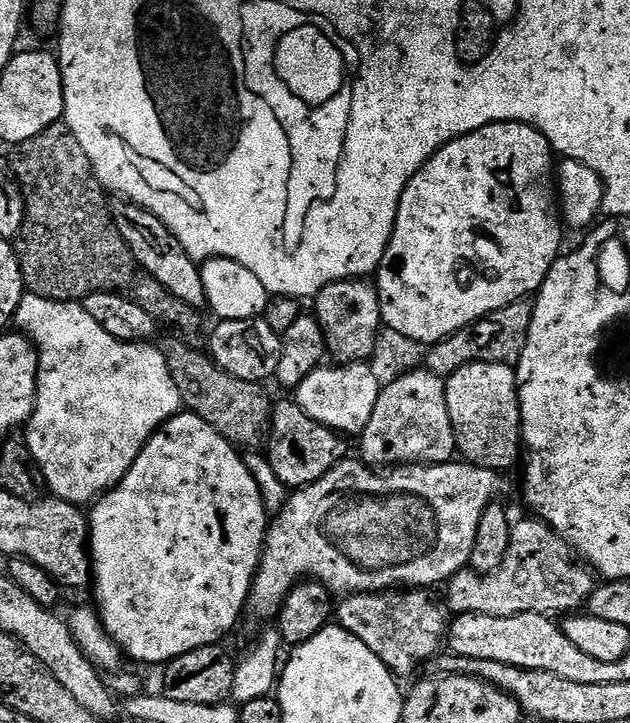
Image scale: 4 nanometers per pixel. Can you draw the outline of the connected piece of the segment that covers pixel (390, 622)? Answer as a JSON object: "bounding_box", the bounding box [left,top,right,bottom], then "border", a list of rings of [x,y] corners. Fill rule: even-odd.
{"bounding_box":[334,590,450,677],"border":[[[428,590],[357,592],[339,601],[334,620],[351,636],[357,636],[397,677],[412,676],[424,663],[435,661],[446,644],[450,612]]]}

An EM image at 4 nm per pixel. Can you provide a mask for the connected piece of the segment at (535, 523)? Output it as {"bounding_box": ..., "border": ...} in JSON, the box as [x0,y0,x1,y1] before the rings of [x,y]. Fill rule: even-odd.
{"bounding_box":[446,518,598,618],"border":[[[539,518],[516,520],[510,534],[510,550],[496,572],[482,575],[466,567],[446,582],[446,604],[453,613],[473,612],[494,618],[506,618],[533,612],[551,617],[552,612],[575,613],[587,605],[590,594],[598,587],[597,577],[581,562],[569,544],[549,524]]]}

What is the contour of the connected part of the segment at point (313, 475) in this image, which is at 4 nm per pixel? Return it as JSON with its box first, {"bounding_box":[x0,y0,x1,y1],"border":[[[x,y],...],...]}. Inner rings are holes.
{"bounding_box":[266,399,349,490],"border":[[[277,399],[272,405],[272,422],[266,433],[266,455],[270,466],[274,466],[274,474],[282,478],[282,482],[290,490],[305,488],[322,479],[330,470],[349,455],[347,439],[332,428],[322,426],[302,410],[295,399]]]}

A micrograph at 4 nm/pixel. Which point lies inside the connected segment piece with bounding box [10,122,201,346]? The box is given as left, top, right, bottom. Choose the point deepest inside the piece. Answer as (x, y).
(69, 247)

